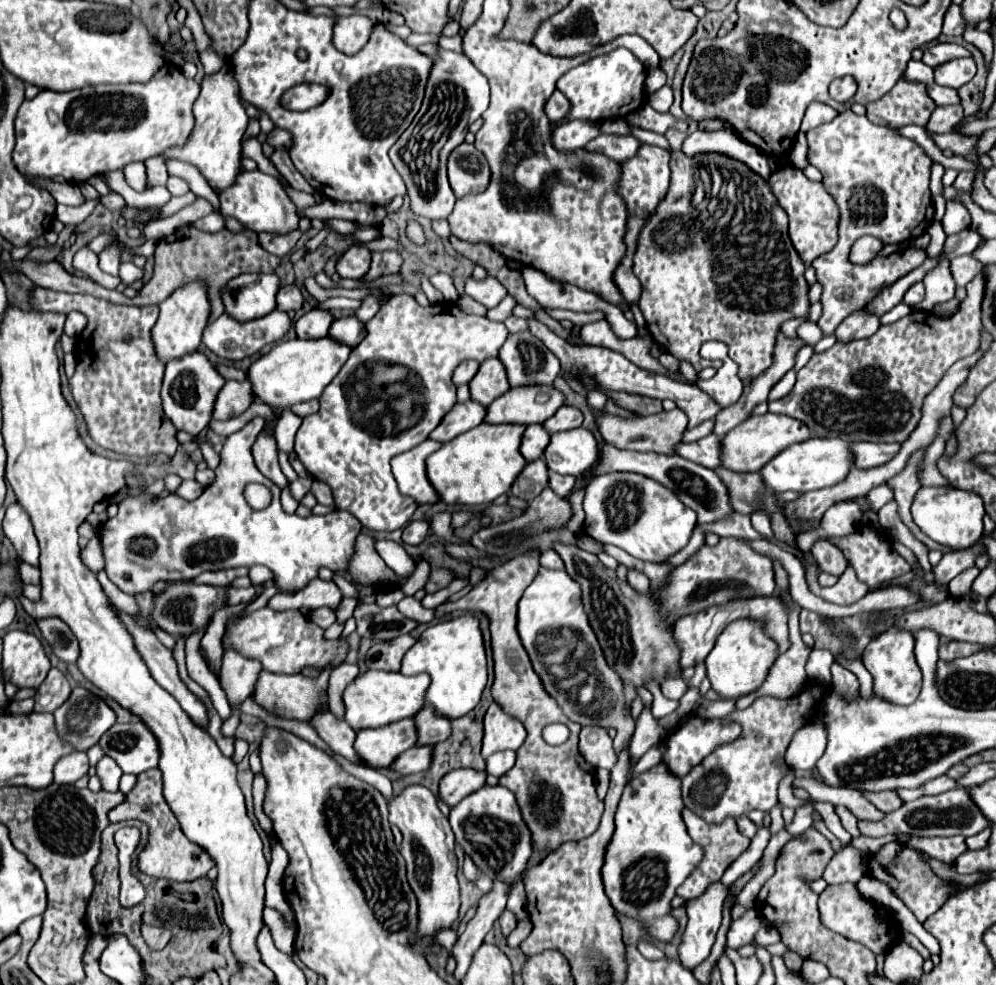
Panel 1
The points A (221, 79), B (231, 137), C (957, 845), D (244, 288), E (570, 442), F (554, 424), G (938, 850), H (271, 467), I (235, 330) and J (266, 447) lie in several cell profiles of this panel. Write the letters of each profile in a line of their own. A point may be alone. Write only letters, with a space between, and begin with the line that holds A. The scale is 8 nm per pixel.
A B
C G
D
E
F
H J
I

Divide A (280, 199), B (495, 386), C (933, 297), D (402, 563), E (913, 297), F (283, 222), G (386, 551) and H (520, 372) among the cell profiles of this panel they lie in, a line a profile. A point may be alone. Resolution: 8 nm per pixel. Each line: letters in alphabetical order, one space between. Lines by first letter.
A F
B
C
D G
E
H

